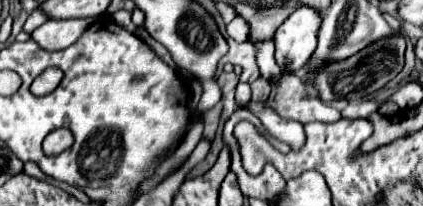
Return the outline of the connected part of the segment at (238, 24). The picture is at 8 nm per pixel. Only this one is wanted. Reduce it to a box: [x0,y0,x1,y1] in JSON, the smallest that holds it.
[226,16,249,42]

